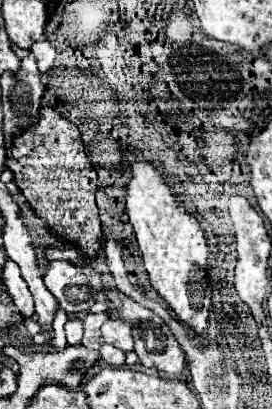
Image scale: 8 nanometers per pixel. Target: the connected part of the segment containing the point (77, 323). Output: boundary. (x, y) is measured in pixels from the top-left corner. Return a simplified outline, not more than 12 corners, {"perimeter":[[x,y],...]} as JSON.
{"perimeter":[[69,319],[65,323],[69,345],[79,345],[83,337],[83,321]]}

